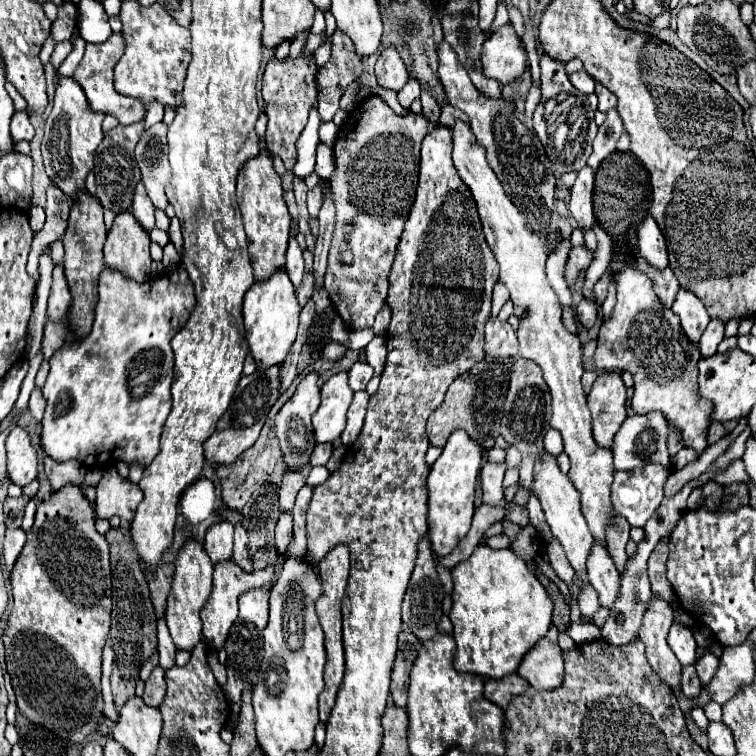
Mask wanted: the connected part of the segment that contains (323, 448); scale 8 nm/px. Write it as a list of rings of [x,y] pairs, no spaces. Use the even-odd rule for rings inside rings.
[[[331,443],[317,444],[314,448],[314,452],[311,454],[310,464],[312,466],[325,466],[331,456],[331,451],[333,451],[333,449],[334,446]]]

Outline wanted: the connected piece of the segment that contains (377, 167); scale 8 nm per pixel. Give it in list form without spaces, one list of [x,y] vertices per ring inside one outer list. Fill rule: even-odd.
[[[368,96],[362,100],[340,126],[338,138],[334,142],[334,162],[336,174],[330,180],[334,204],[336,204],[336,228],[328,254],[328,270],[324,288],[330,292],[330,300],[342,316],[344,324],[352,330],[372,328],[376,314],[382,310],[388,298],[388,276],[396,256],[396,246],[404,230],[404,222],[414,204],[416,184],[418,184],[418,162],[420,162],[420,142],[430,132],[430,122],[422,114],[396,116],[394,110],[380,98]]]

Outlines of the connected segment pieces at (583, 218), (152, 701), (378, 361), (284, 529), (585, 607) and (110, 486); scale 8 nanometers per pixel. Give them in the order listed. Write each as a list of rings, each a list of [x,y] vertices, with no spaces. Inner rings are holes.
[[[590,166],[582,168],[578,172],[578,178],[572,186],[572,200],[570,200],[570,212],[580,224],[580,228],[590,228],[594,224],[594,212],[592,212],[592,194],[594,194],[594,170]]]
[[[160,666],[154,668],[154,672],[150,674],[150,678],[146,680],[146,690],[144,690],[144,696],[142,700],[152,706],[152,708],[158,708],[164,700],[164,694],[166,694],[166,684],[164,684],[164,670]]]
[[[376,336],[364,350],[366,350],[366,362],[372,364],[376,376],[380,376],[384,372],[384,364],[386,364],[386,356],[388,356],[386,340]]]
[[[282,512],[276,524],[276,550],[284,552],[292,540],[292,514]]]
[[[592,586],[582,588],[582,592],[578,596],[578,608],[586,618],[592,618],[600,610],[600,602],[598,602],[598,596]]]
[[[114,466],[104,470],[100,484],[96,486],[96,514],[98,518],[112,518],[114,514],[122,520],[132,520],[136,506],[142,502],[142,490],[128,478],[122,478]]]

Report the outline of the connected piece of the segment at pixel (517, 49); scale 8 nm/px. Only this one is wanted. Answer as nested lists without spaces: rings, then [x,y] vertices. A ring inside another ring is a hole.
[[[504,24],[500,30],[494,30],[484,42],[482,66],[484,74],[488,78],[496,78],[500,84],[512,82],[526,70],[526,48],[512,24]]]

